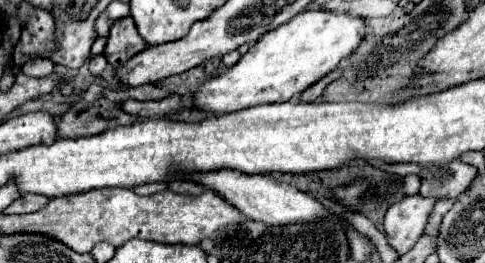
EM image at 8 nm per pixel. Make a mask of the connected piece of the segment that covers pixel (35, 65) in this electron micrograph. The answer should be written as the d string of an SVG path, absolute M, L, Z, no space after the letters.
M35 58L27 61L21 70L27 76L42 77L52 73L54 63L48 58Z

